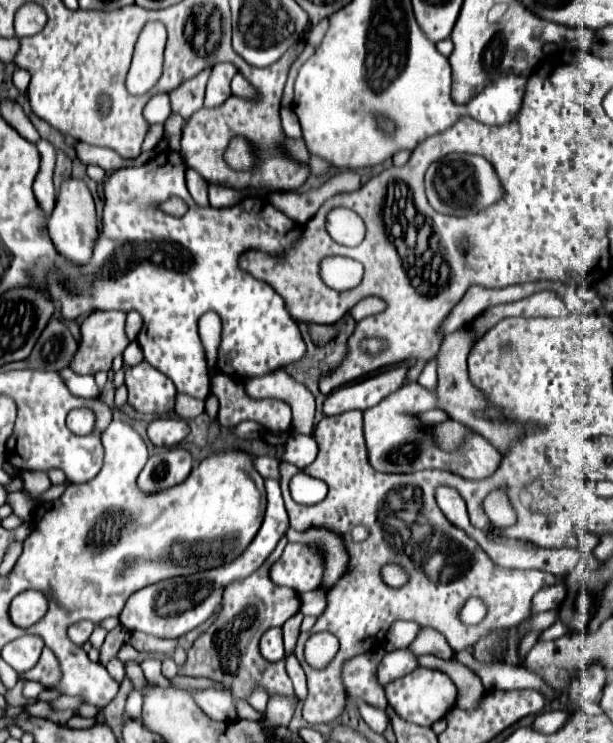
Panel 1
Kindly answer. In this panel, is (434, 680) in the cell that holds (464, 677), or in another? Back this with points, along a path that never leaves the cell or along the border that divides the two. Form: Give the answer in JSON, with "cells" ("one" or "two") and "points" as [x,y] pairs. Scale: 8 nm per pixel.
{"cells":"two","points":[[418,666],[428,667],[431,669],[438,669],[439,671],[446,673],[453,680],[453,683],[456,684],[457,690],[456,707]]}

